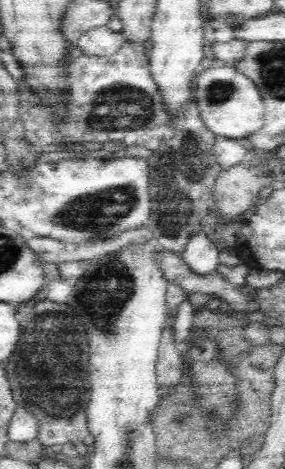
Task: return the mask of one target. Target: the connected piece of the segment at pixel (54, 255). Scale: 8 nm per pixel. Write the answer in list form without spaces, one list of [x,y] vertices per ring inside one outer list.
[[[134,228],[124,230],[112,238],[104,238],[98,242],[84,242],[82,244],[70,244],[69,242],[58,242],[52,238],[38,238],[38,236],[27,236],[26,244],[38,254],[40,260],[54,263],[58,266],[65,262],[82,262],[99,259],[134,243],[154,241],[152,233],[145,228]]]

